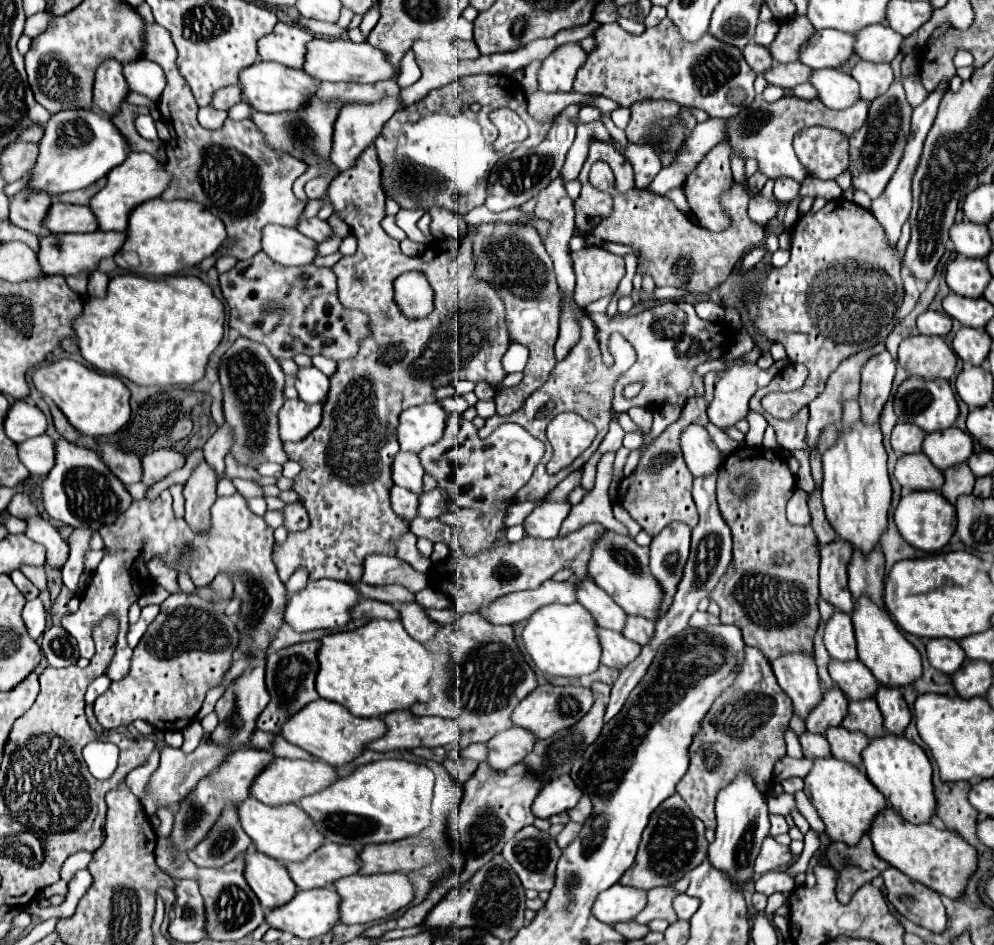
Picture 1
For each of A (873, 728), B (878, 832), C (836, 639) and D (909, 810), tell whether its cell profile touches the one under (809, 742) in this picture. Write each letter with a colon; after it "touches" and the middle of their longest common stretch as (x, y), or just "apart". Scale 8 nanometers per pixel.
A: apart
B: apart
C: apart
D: apart

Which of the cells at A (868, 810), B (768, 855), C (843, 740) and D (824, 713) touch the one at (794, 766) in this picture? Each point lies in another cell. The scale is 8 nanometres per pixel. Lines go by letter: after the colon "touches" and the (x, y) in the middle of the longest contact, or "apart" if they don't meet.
A: touches (810, 771)
B: apart
C: apart
D: apart

